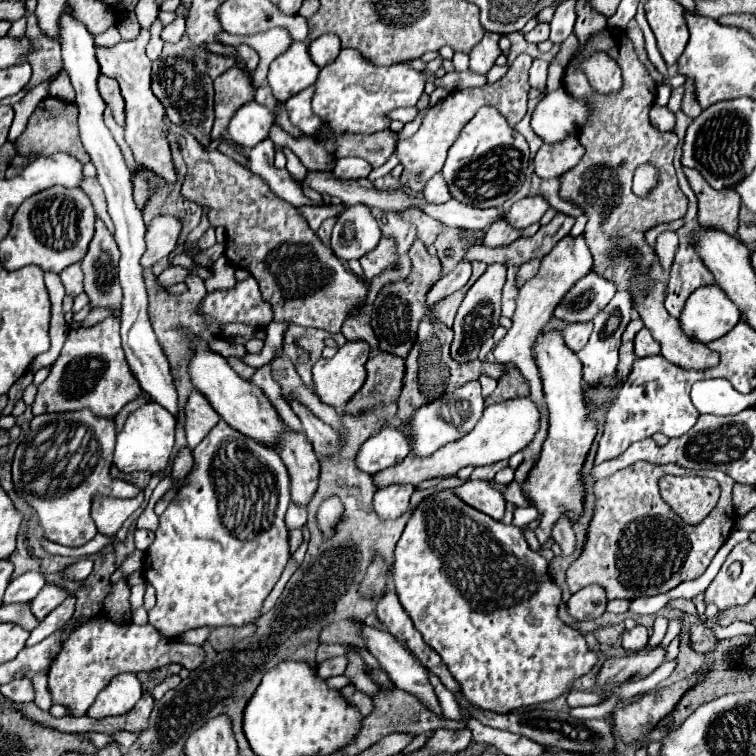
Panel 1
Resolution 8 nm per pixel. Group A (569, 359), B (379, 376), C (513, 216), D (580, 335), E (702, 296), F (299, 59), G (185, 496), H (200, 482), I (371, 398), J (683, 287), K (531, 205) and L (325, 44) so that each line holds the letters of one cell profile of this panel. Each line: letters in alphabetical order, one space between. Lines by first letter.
A
B I
C K
D
E
F
G H
J
L

